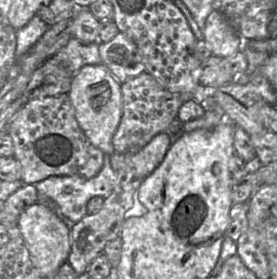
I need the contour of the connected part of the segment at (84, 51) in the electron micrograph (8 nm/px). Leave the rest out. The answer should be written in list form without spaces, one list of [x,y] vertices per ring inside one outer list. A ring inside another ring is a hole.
[[[71,37],[67,45],[51,58],[61,61],[74,74],[85,65],[101,64],[99,43],[84,44]]]

